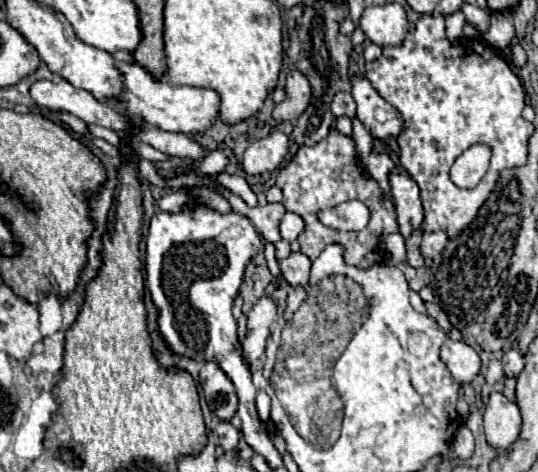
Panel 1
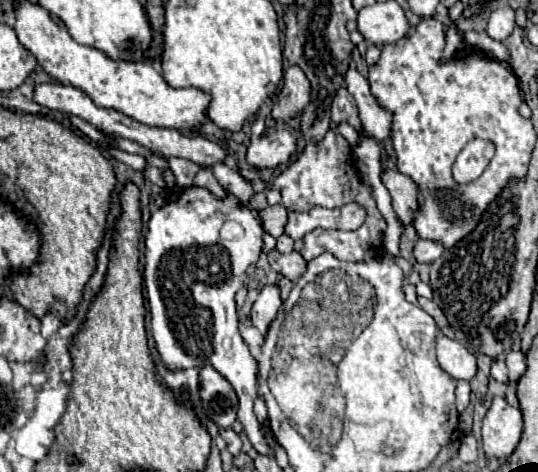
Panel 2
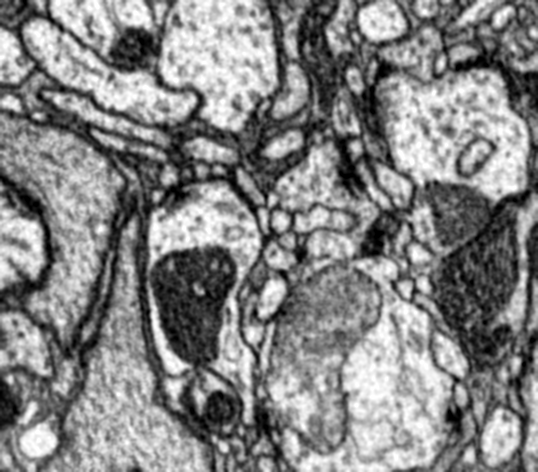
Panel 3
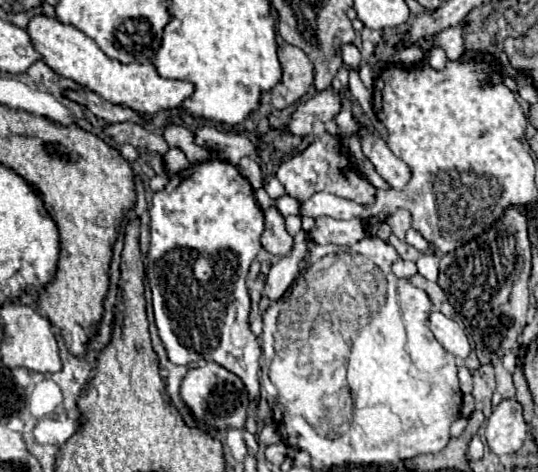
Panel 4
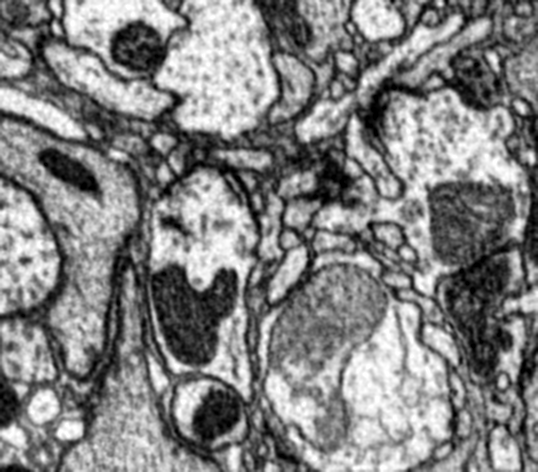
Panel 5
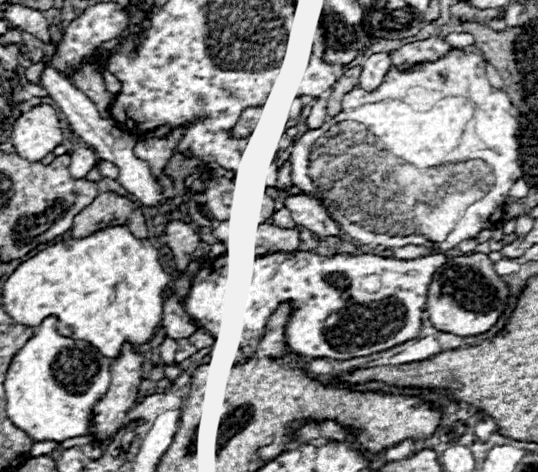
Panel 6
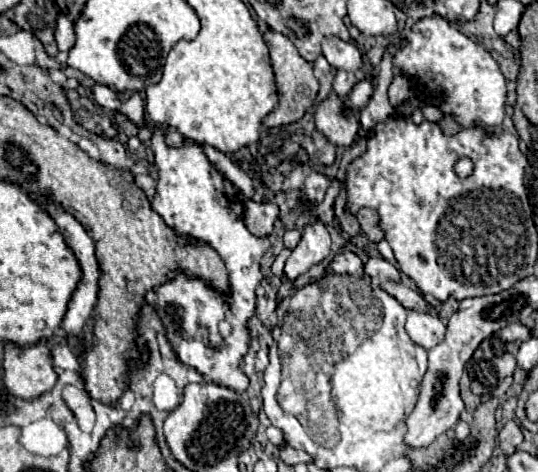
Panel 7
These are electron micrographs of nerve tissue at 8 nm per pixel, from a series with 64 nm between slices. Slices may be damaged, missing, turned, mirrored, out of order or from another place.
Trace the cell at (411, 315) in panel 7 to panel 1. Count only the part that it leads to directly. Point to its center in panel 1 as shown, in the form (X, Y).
(463, 363)

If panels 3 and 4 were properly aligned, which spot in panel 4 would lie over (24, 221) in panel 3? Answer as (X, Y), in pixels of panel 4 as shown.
(27, 212)

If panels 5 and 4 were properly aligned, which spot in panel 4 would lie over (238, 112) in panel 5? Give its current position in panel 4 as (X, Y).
(239, 100)

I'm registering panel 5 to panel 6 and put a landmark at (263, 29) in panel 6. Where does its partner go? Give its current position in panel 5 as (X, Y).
(474, 244)

